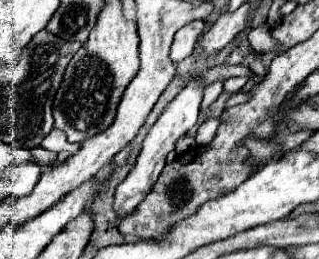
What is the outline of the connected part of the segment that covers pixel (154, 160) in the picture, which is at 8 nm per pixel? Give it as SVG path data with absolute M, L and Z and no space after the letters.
M192 76L190 82L176 94L174 100L168 102L168 106L162 110L162 114L158 116L156 124L148 130L144 142L142 142L142 150L136 158L134 168L130 170L130 174L126 176L126 180L122 184L118 184L116 188L116 196L114 196L114 210L118 212L118 216L128 216L130 212L134 212L134 208L142 202L142 198L152 190L152 184L158 180L158 174L162 172L164 164L166 164L166 154L174 150L174 144L180 136L184 136L198 120L198 112L200 112L200 102L202 102L202 94L204 94L206 84L202 82L202 76Z

